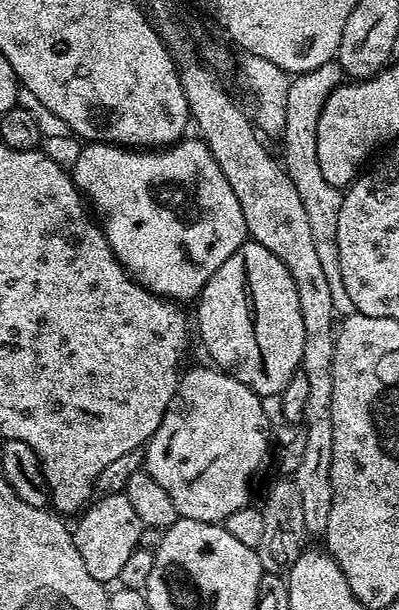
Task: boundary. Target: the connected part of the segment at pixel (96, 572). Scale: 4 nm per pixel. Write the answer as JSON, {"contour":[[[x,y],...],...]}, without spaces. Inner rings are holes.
{"contour":[[[125,492],[99,496],[77,521],[78,526],[75,524],[72,529],[74,542],[76,551],[80,551],[80,559],[84,559],[84,567],[88,567],[88,575],[103,583],[117,582],[128,555],[132,555],[132,551],[139,548],[141,541],[138,540],[144,534],[140,515],[136,515],[132,503],[128,503]]]}

